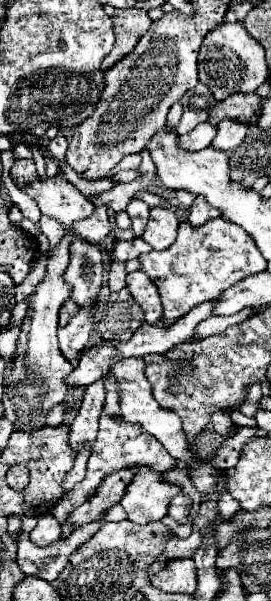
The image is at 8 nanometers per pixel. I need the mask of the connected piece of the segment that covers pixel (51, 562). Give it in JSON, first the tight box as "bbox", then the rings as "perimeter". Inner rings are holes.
{"bbox":[18,517,102,581],"perimeter":[[[22,517],[22,535],[18,541],[18,565],[24,575],[34,575],[44,581],[54,581],[64,565],[68,563],[68,557],[86,543],[98,529],[102,517],[98,517],[94,523],[88,523],[76,531],[66,541],[56,541],[48,547],[36,547],[30,541],[29,532],[36,526],[37,517]]]}

